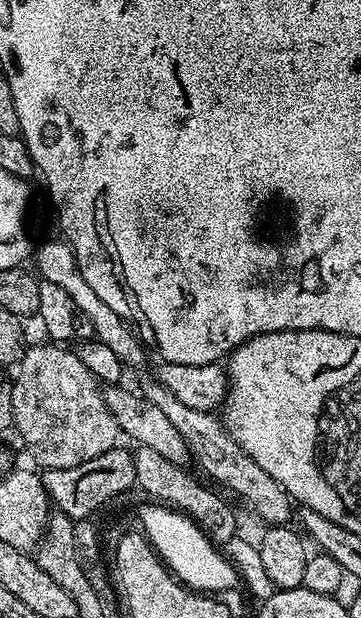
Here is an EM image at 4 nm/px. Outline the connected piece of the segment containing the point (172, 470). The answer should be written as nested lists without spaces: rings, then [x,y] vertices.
[[[136,445],[132,453],[136,485],[145,493],[145,498],[159,503],[169,509],[179,510],[195,523],[212,541],[213,545],[222,547],[231,537],[237,536],[236,513],[215,493],[215,488],[207,489],[196,477],[191,477],[185,466],[170,463],[158,451],[151,447]]]

